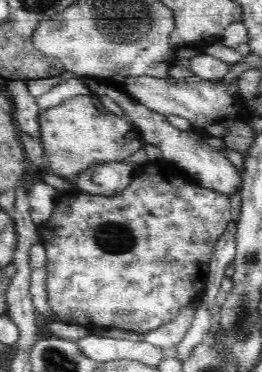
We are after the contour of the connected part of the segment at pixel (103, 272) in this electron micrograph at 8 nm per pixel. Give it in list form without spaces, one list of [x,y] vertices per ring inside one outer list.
[[[162,157],[156,159],[156,161],[148,161],[141,168],[137,169],[130,185],[126,189],[123,189],[122,193],[116,193],[115,195],[110,195],[110,197],[90,194],[81,190],[70,194],[60,194],[51,217],[38,227],[41,238],[40,242],[46,250],[46,291],[48,302],[54,315],[54,318],[50,321],[42,316],[46,321],[46,326],[54,321],[61,321],[68,323],[68,325],[82,325],[84,327],[95,325],[118,327],[118,329],[143,334],[157,327],[162,327],[165,323],[170,323],[170,321],[176,319],[182,307],[196,303],[205,291],[214,246],[232,219],[230,209],[232,207],[230,206],[228,195],[216,190],[204,189],[190,182],[176,169],[175,165],[168,163]]]

